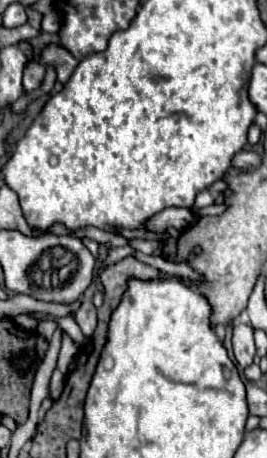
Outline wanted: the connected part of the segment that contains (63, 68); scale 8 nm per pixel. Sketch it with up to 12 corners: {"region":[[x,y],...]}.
{"region":[[49,45],[41,63],[57,67],[57,81],[67,83],[77,59],[63,47]]}

